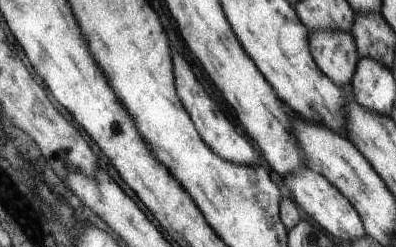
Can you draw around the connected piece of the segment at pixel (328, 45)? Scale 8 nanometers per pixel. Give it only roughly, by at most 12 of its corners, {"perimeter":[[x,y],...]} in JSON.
{"perimeter":[[332,29],[310,32],[320,70],[350,85],[361,60],[355,38]]}

